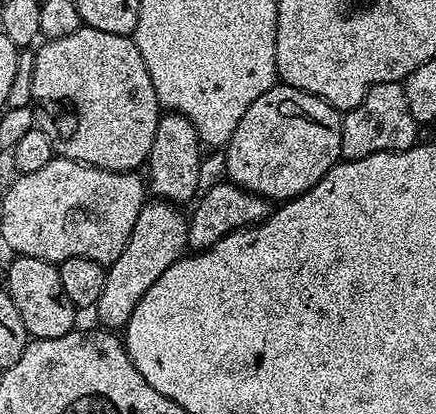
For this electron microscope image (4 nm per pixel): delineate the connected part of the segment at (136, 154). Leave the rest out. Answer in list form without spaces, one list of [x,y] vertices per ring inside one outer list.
[[[83,25],[80,26],[78,31],[69,33],[60,39],[44,42],[42,45],[44,47],[36,55],[33,55],[33,66],[31,69],[33,89],[31,90],[31,98],[36,104],[39,102],[40,109],[47,114],[45,130],[48,135],[53,137],[54,150],[64,159],[73,159],[76,163],[86,163],[92,167],[101,167],[105,171],[127,173],[132,169],[139,169],[135,167],[142,168],[147,156],[151,154],[151,146],[155,140],[155,130],[159,127],[159,120],[161,118],[161,104],[159,98],[155,96],[153,81],[149,77],[147,66],[137,49],[134,38],[125,35],[114,35],[108,31],[99,31],[95,27]]]

